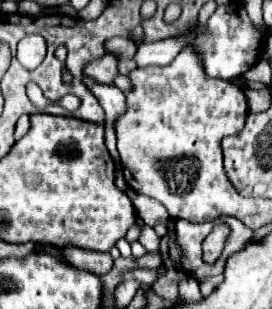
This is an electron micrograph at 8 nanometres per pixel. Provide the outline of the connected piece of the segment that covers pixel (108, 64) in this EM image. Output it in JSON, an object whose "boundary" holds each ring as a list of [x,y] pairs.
{"boundary":[[[105,54],[105,56],[101,56],[99,60],[93,60],[93,62],[85,64],[83,72],[85,72],[87,76],[95,78],[97,82],[113,82],[115,76],[119,74],[119,72],[115,70],[115,62],[117,62],[115,56]]]}

